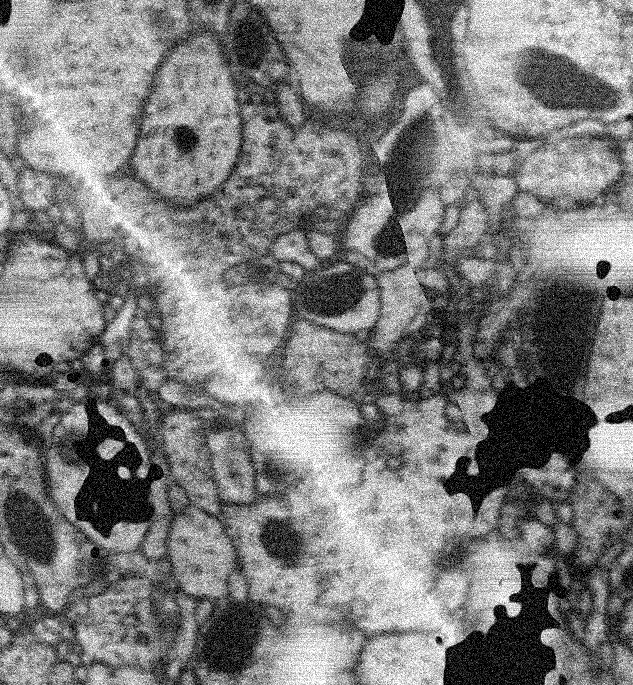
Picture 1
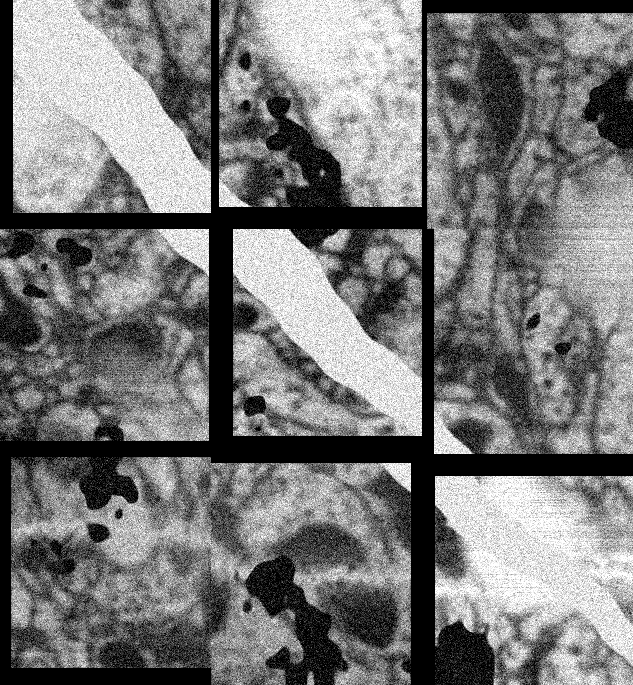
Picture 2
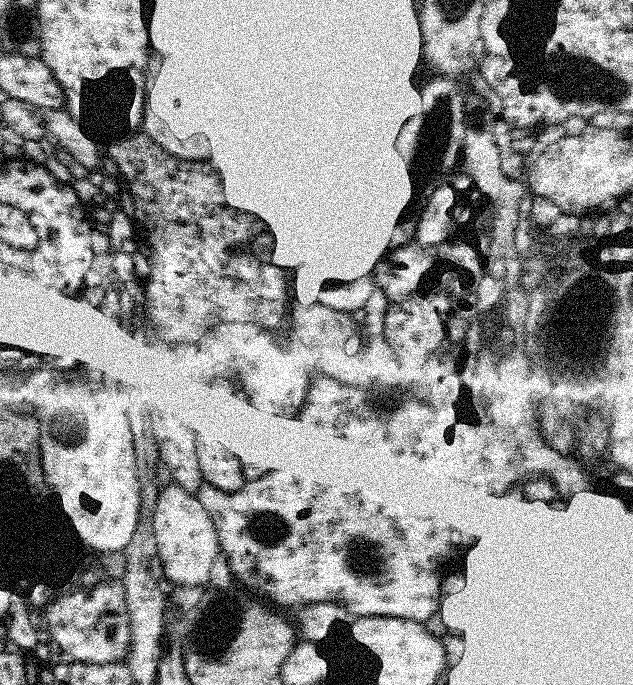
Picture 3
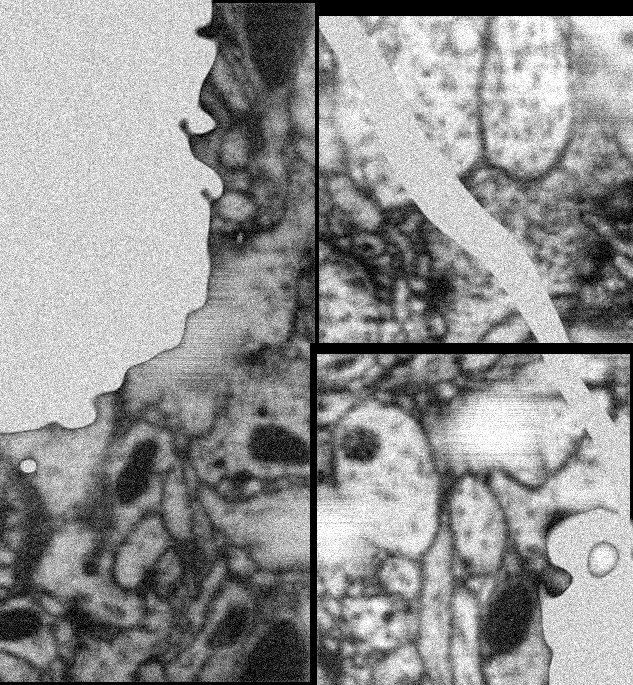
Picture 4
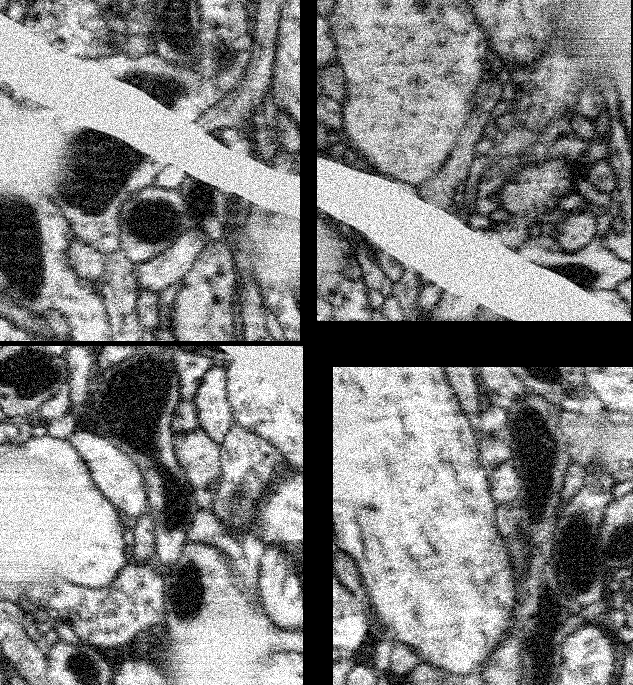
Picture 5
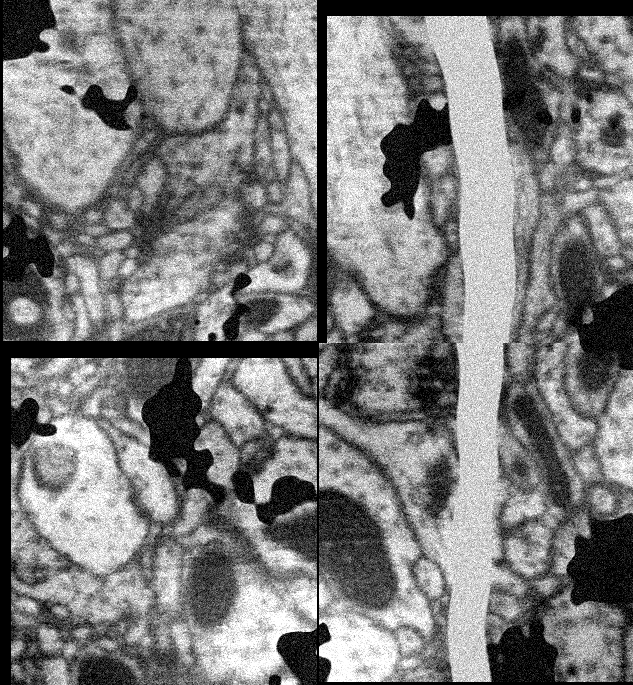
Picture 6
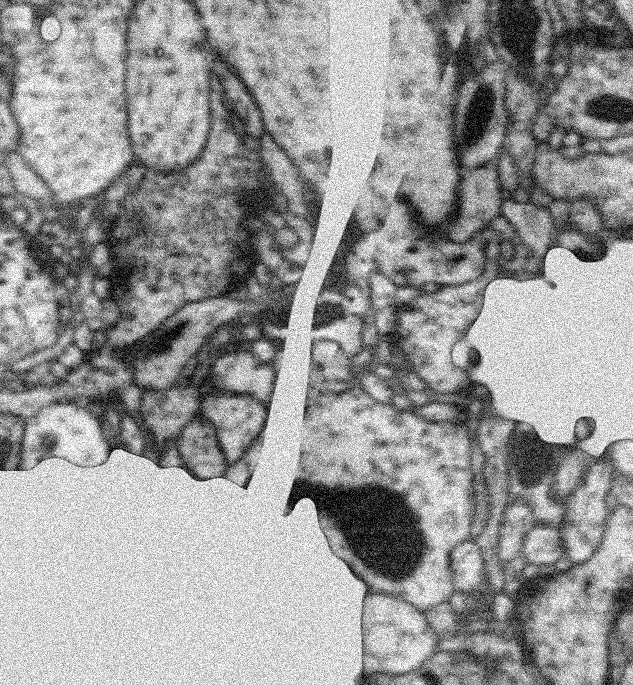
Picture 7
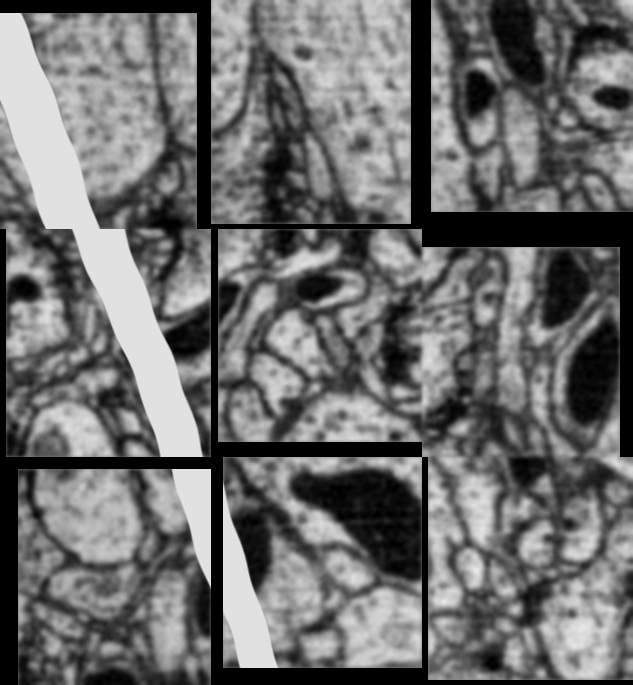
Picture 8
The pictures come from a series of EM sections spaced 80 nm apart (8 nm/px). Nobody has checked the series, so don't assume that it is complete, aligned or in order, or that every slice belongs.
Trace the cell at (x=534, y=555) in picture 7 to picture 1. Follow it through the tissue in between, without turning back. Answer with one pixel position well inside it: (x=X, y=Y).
(x=535, y=538)

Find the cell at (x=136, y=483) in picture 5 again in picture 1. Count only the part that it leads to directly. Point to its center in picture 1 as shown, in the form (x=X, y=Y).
(x=200, y=551)

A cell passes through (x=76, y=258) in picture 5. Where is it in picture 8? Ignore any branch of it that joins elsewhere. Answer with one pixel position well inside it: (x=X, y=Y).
(x=471, y=563)

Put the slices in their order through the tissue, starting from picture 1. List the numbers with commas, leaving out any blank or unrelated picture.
1, 3, 4, 7, 8, 6, 2, 5

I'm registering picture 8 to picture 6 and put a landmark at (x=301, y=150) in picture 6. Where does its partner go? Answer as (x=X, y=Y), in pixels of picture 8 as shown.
(x=322, y=140)

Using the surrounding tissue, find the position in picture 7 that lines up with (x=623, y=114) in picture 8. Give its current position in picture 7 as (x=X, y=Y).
(x=623, y=127)

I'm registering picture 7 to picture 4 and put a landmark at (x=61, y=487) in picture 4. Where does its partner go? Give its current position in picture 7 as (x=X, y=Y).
(x=381, y=173)

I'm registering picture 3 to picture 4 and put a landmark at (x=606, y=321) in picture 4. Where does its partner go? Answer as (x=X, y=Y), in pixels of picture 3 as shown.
(x=275, y=293)

